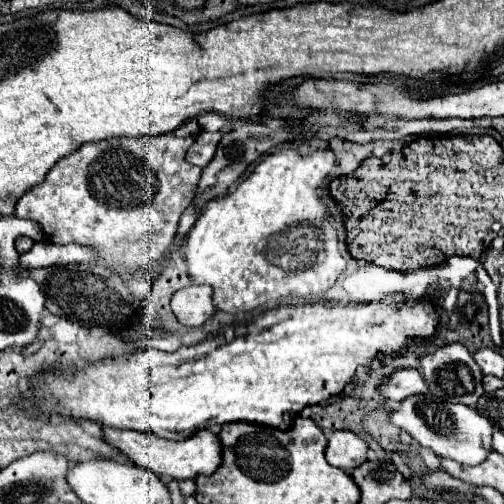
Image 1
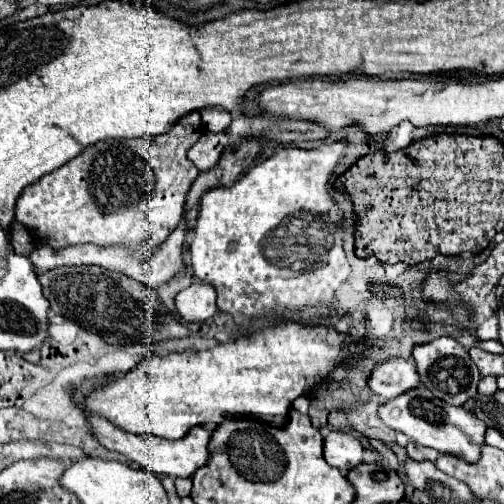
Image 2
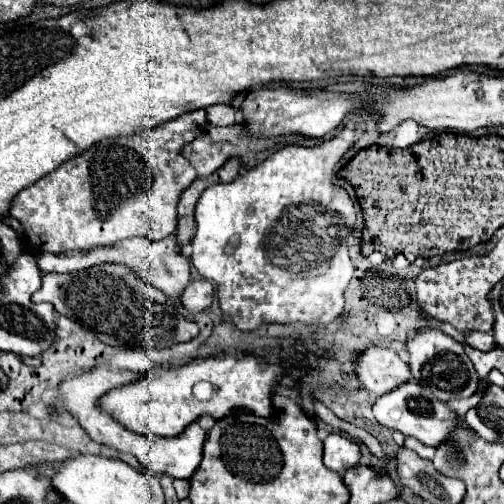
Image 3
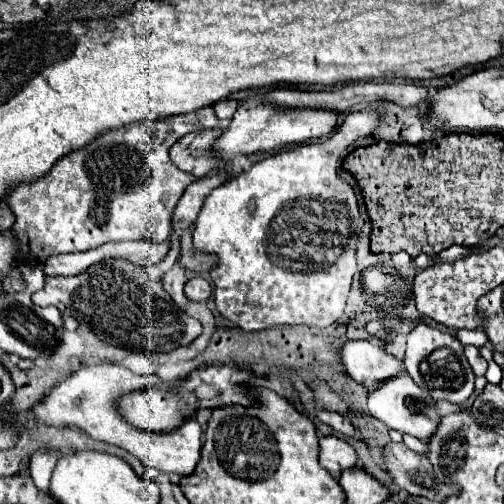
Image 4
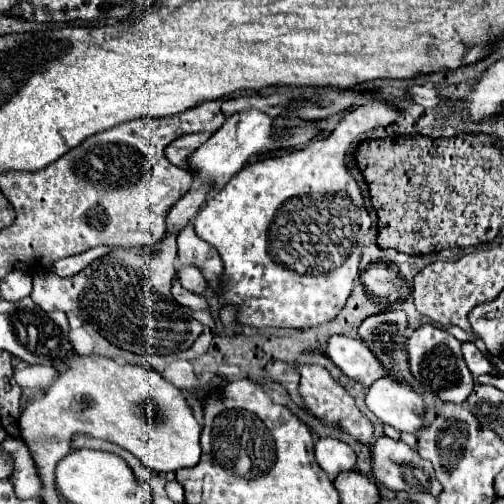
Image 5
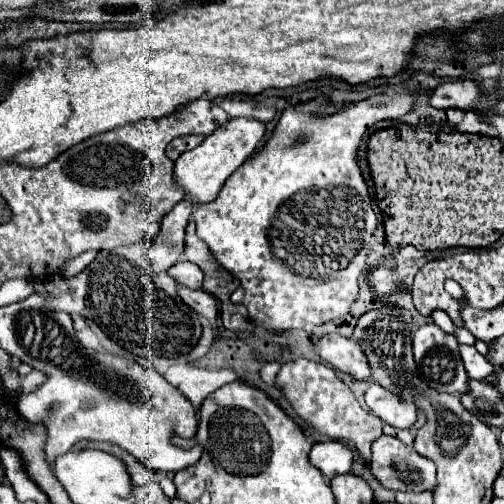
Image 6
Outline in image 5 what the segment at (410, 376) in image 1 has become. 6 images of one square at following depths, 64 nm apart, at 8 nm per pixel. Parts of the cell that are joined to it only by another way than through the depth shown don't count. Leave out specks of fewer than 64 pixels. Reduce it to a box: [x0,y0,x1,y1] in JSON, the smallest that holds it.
[326,334,386,386]

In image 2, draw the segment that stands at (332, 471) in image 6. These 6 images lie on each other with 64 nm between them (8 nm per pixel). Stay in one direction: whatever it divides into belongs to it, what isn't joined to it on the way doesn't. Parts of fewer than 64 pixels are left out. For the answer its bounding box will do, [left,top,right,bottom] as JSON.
[324,432,362,474]

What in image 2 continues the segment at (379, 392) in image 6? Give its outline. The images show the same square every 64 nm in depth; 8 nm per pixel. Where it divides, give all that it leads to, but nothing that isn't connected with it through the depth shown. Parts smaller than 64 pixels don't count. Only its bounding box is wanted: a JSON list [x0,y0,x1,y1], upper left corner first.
[378,386,486,462]

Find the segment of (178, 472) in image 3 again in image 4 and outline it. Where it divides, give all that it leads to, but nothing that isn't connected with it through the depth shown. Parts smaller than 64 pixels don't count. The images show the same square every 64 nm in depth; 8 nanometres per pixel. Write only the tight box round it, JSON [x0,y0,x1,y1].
[26,362,202,476]

